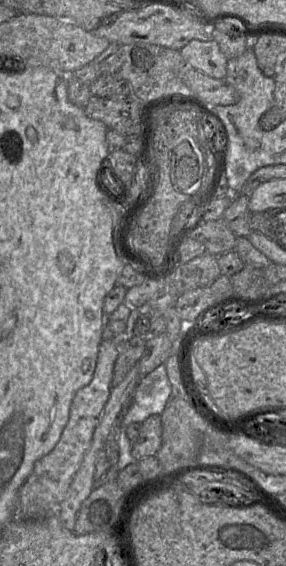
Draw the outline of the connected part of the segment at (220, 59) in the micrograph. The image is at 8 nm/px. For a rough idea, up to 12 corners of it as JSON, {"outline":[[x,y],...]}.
{"outline":[[191,40],[189,67],[225,79],[228,59],[215,40]]}

